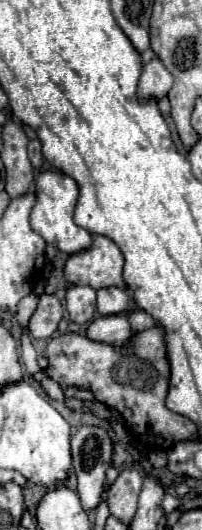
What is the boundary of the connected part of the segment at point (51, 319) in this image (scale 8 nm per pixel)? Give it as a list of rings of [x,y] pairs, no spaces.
[[[41,295],[35,313],[29,319],[29,333],[35,339],[49,339],[63,317],[63,307],[55,295]]]

